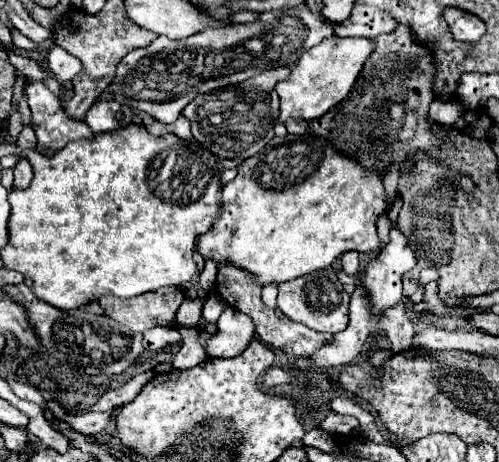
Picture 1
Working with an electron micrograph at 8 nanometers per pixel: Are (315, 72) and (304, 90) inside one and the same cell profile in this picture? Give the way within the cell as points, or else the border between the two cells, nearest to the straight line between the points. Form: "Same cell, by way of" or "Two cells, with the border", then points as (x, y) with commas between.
Same cell, by way of (305, 73)

